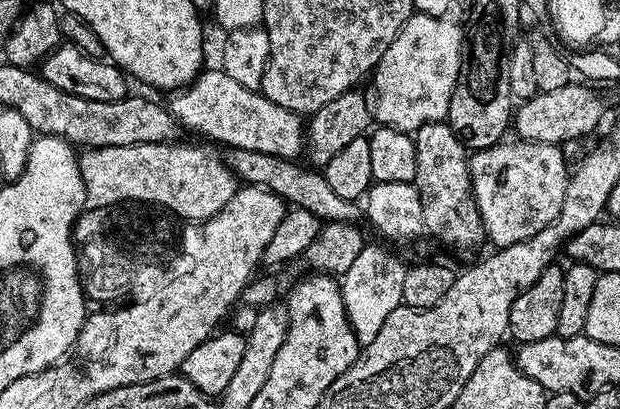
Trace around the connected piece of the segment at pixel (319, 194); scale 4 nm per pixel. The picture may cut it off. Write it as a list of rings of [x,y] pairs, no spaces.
[[[245,148],[224,149],[221,157],[240,183],[262,186],[271,190],[279,195],[284,203],[292,207],[303,206],[309,212],[313,212],[320,223],[358,223],[364,217],[364,207],[359,202],[350,202],[337,196],[337,192],[329,188],[329,180],[325,180],[325,176],[318,169],[308,168],[306,165],[298,166],[300,163],[290,158],[269,156],[265,152],[249,152]]]

